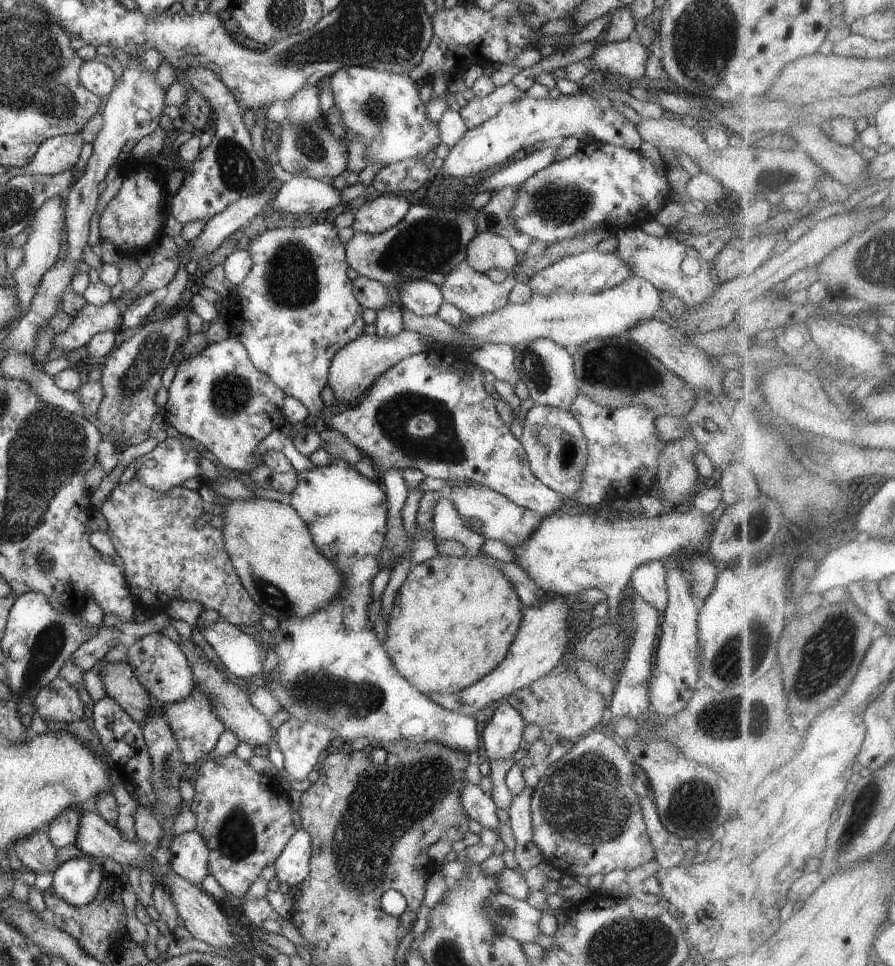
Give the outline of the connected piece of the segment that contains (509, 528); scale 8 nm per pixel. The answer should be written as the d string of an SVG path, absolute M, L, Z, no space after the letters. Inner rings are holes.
M478 483L467 487L452 487L446 492L466 528L479 535L484 535L486 539L500 540L511 548L526 540L526 537L538 528L544 518L539 512L518 506L507 496Z

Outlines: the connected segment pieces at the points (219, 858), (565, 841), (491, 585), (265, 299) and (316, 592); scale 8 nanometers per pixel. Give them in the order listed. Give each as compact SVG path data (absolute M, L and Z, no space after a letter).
M235 752L226 756L210 758L196 771L198 778L191 780L195 794L190 802L190 810L196 814L196 830L209 848L209 874L224 888L226 894L241 898L250 885L261 875L265 866L273 864L284 850L292 835L297 831L292 823L293 808L288 792L280 785L280 779L263 775L250 767L248 761L239 758Z
M610 731L590 732L574 741L570 753L541 772L531 794L532 840L542 853L543 862L551 864L557 876L590 877L599 872L605 875L616 868L627 873L655 858L639 796L630 786L635 776L633 766L633 756Z
M481 550L468 551L461 557L437 554L409 570L394 598L382 644L399 675L422 694L458 694L490 674L506 658L523 619L522 602L510 581L493 566L496 561Z
M333 223L313 224L309 227L285 227L279 229L272 229L268 232L262 233L258 238L251 242L249 247L250 254L253 258L253 265L250 272L240 285L236 286L235 292L228 302L226 302L226 312L223 316L223 325L225 326L224 335L236 337L248 351L250 360L254 366L263 373L266 373L282 389L285 396L292 396L296 400L300 400L310 416L322 416L323 408L320 392L324 386L327 385L327 376L329 373L329 366L335 352L338 349L344 348L348 343L356 340L364 332L364 327L367 325L363 319L364 308L358 304L353 293L352 279L348 276L350 266L347 263L344 245L338 239L338 231Z
M261 497L231 499L222 516L225 551L242 586L264 613L279 622L324 608L346 585L334 563L314 546L309 528L289 504Z

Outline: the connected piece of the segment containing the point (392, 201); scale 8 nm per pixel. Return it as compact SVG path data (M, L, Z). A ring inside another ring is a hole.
M392 193L374 194L355 213L351 225L355 232L381 233L396 226L410 210L411 202L406 195Z

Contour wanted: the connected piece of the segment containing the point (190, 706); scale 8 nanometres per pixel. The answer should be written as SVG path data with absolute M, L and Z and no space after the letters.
M202 687L194 689L187 700L168 703L164 706L163 717L174 733L184 764L184 771L187 769L187 765L196 764L200 758L207 758L208 754L214 750L221 731L224 730L220 719L213 713L212 707Z

